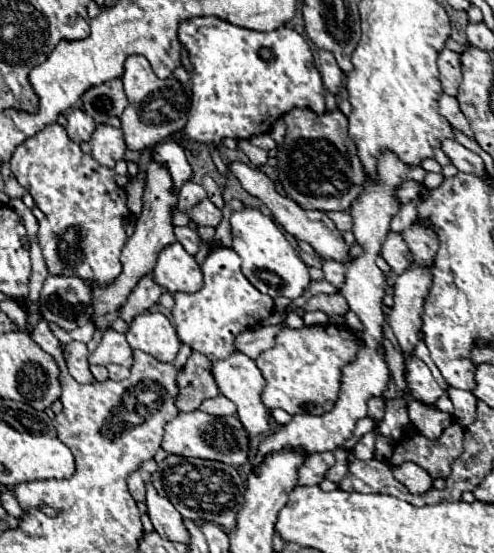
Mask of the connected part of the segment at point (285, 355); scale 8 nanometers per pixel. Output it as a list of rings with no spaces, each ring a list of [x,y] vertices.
[[[305,325],[301,329],[285,327],[275,337],[275,347],[263,351],[259,359],[255,359],[267,381],[261,395],[263,403],[269,409],[279,407],[289,415],[323,415],[331,411],[339,395],[341,367],[355,357],[355,351],[357,337],[351,329],[337,325]]]

